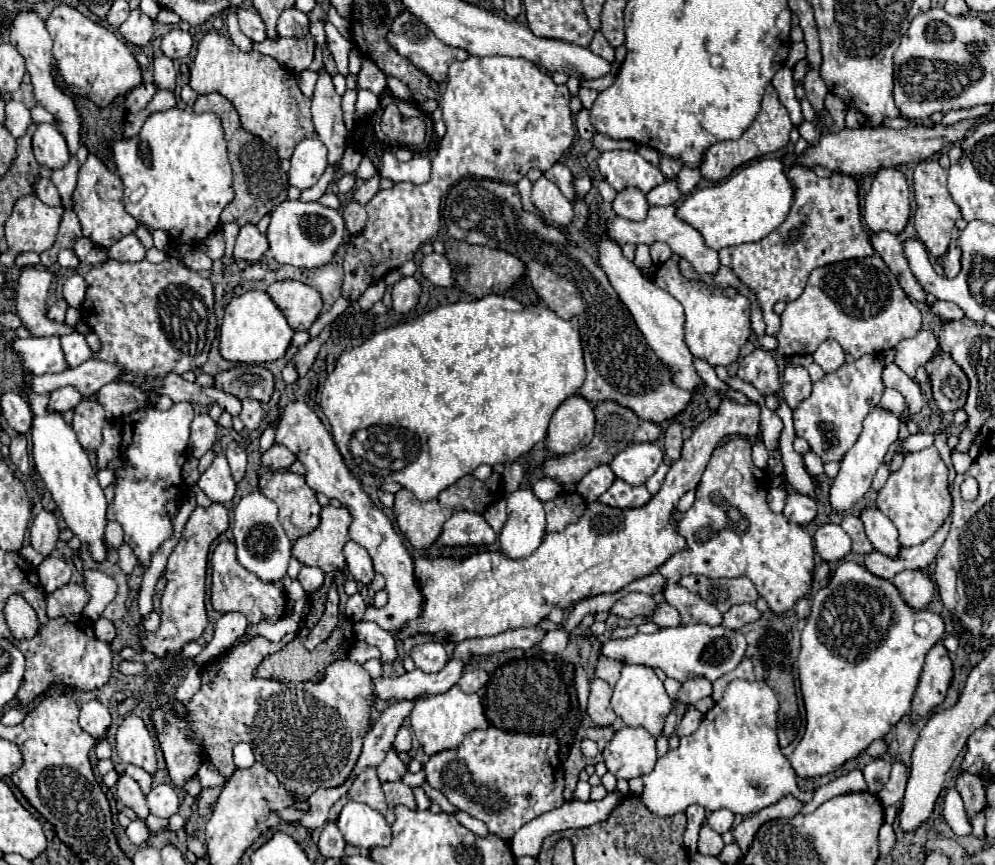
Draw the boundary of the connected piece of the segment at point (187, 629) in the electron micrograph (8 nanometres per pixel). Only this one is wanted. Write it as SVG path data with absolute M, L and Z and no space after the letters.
M216 502L208 508L196 506L194 512L190 514L190 518L182 530L182 538L178 540L172 554L168 556L168 564L166 564L166 572L164 572L164 578L168 580L168 584L166 584L166 590L162 596L160 628L154 634L144 632L144 636L142 636L142 646L146 652L154 652L156 656L164 656L166 652L170 652L170 656L176 660L176 666L182 666L184 658L178 656L180 648L186 642L196 640L204 632L204 628L208 624L206 608L204 608L208 548L226 528L228 528L228 510L224 508L224 504Z

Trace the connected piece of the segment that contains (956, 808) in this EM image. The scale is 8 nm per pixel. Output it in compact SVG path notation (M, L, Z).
M948 790L944 798L944 820L952 828L956 836L966 836L972 832L972 824L964 812L964 804L960 802L960 796L956 790Z

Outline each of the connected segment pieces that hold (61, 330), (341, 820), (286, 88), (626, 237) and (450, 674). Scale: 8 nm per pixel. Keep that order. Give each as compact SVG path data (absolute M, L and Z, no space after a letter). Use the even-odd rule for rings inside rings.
M42 266L24 268L18 280L18 296L16 296L16 314L22 320L22 326L32 336L64 336L74 330L90 332L90 328L80 322L76 328L68 328L66 324L52 322L46 318L46 300L42 292L48 292L52 282L52 274Z
M350 800L336 818L336 826L340 828L344 840L352 846L360 848L376 848L388 846L392 840L392 832L384 816L372 810L368 804L360 804Z
M212 30L198 42L196 58L190 66L190 86L198 94L218 92L228 98L238 110L244 130L260 136L264 142L276 148L280 158L290 158L300 140L316 134L310 114L310 100L300 92L296 76L270 56L254 50L242 52L220 32Z
M666 206L666 208L650 208L648 210L648 218L644 222L632 222L632 220L624 220L624 218L610 218L608 220L608 228L606 234L618 242L620 246L632 242L632 244L654 244L654 242L666 242L674 254L678 254L680 258L686 258L692 268L700 274L716 274L720 268L720 260L718 260L718 252L708 248L702 234L690 226L688 222L680 220L676 216L676 206Z
M450 660L440 672L436 674L426 674L422 670L412 670L406 672L394 680L390 678L376 678L374 680L374 698L382 700L402 700L402 698L416 698L416 696L436 696L452 688L462 672L464 672L464 662L462 660Z

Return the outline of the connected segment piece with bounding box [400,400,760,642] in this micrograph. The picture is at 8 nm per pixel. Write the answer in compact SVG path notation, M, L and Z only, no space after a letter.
M722 400L718 412L714 416L710 416L708 420L704 420L688 440L684 440L682 444L682 456L672 462L670 472L662 484L662 488L658 490L658 494L652 496L652 500L640 508L612 508L600 502L592 502L588 504L584 516L576 522L570 524L566 530L562 532L550 532L542 538L542 544L538 546L538 550L534 554L530 554L528 558L520 558L520 560L512 560L508 556L504 556L502 552L482 552L482 554L474 554L466 560L452 560L452 558L436 558L436 560L428 560L428 558L418 558L414 562L414 572L416 572L416 580L420 584L420 590L424 594L424 610L420 614L420 618L408 622L402 632L400 638L406 640L408 636L420 632L440 632L446 630L448 634L454 636L454 642L462 642L468 638L480 638L480 636L496 636L500 632L506 630L516 630L516 628L524 628L524 626L536 626L542 618L546 618L550 614L552 608L570 608L574 606L578 600L582 598L590 598L602 592L618 592L624 586L628 586L630 582L644 578L652 572L656 572L672 554L680 552L680 550L688 550L688 544L684 540L684 536L678 534L678 524L674 520L674 512L678 506L678 500L682 494L686 494L688 490L696 490L700 476L710 460L712 450L718 446L718 442L724 436L730 434L744 434L744 436L756 436L760 432L760 408L758 404L750 402L750 404L738 404L732 400Z

